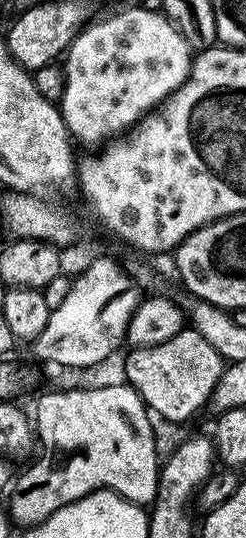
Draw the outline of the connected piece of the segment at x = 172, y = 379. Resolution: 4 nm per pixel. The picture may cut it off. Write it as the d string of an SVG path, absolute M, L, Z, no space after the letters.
M184 328L176 336L172 336L172 340L164 340L164 344L139 346L129 352L131 354L126 358L125 381L133 386L134 391L155 415L158 413L170 422L186 422L201 406L205 407L224 369L224 359L216 352L216 348L212 348L212 344L208 344L208 340L204 340L204 336L200 336L200 332L192 328Z

